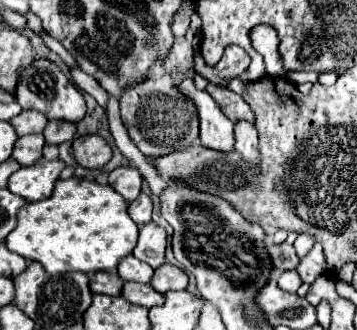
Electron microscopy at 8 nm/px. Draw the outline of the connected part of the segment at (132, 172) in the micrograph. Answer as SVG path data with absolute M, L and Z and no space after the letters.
M121 166L109 174L109 186L127 202L133 202L141 194L141 180L143 178L135 166Z

